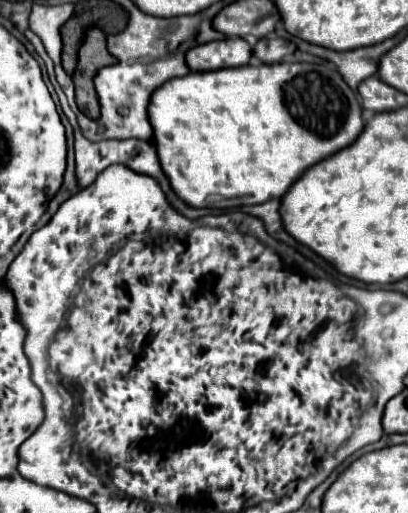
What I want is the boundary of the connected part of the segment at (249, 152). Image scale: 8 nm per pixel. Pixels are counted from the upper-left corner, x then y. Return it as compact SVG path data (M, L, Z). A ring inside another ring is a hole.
M328 62L190 72L152 94L148 118L172 190L192 208L214 210L282 198L306 168L350 146L364 128L354 92Z

